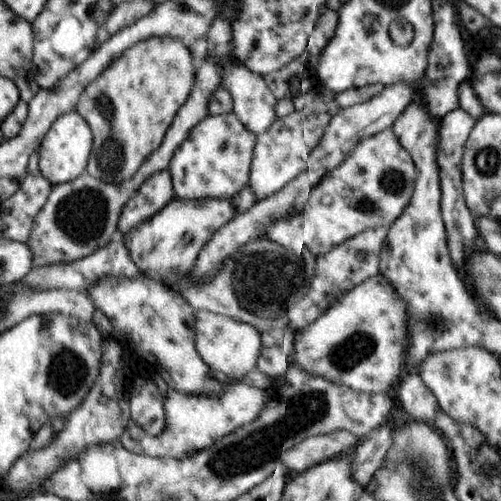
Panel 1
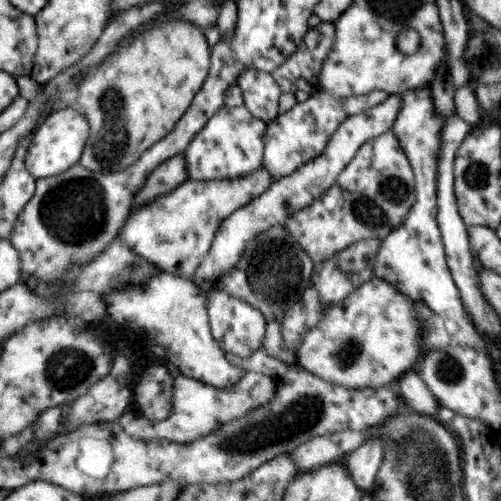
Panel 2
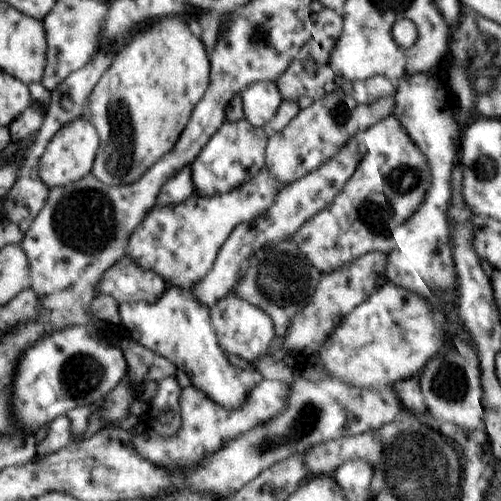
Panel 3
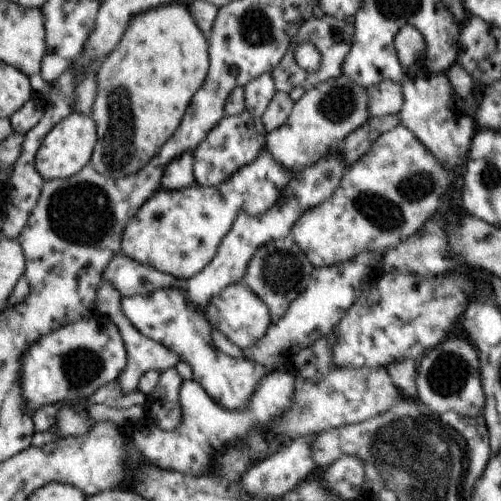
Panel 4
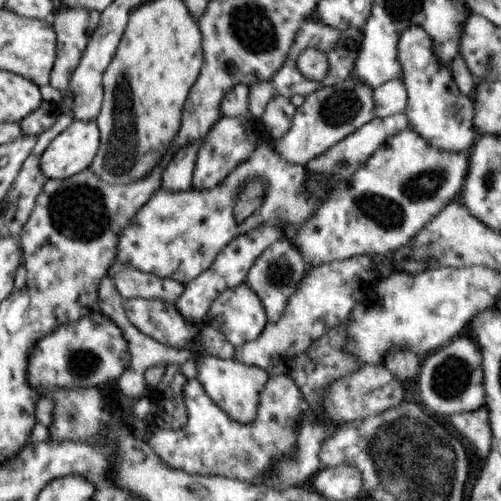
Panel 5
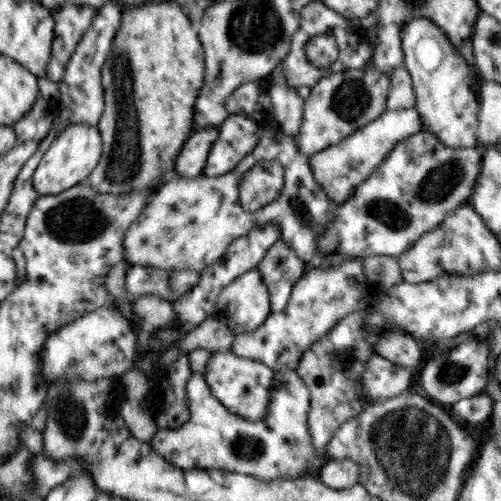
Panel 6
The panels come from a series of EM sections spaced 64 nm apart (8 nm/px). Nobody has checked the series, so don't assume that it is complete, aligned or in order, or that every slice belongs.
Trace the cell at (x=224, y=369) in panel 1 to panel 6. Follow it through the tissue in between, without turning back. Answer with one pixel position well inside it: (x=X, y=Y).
(x=244, y=303)

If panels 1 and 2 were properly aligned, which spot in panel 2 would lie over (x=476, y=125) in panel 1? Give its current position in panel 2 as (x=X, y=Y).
(x=469, y=134)

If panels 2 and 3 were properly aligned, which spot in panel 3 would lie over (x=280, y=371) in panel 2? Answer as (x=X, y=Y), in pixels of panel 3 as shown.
(x=286, y=375)

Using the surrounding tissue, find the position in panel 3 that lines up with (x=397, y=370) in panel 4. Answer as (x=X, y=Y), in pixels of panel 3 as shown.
(x=401, y=378)

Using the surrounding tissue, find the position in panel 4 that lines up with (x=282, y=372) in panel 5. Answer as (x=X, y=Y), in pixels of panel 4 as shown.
(x=285, y=371)

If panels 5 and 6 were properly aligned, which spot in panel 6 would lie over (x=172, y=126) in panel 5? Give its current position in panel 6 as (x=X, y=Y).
(x=177, y=125)

